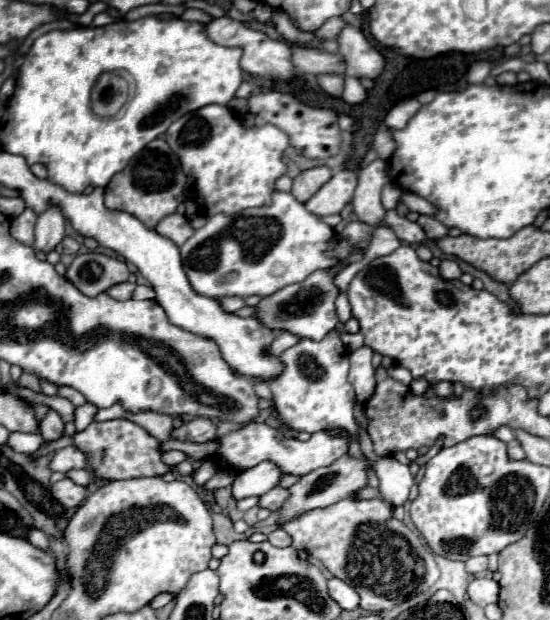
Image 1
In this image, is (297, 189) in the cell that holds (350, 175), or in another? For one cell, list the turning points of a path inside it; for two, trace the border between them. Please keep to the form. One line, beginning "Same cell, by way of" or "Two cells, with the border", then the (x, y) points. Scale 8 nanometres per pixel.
Two cells, with the border (305, 204), (332, 178), (334, 170)

